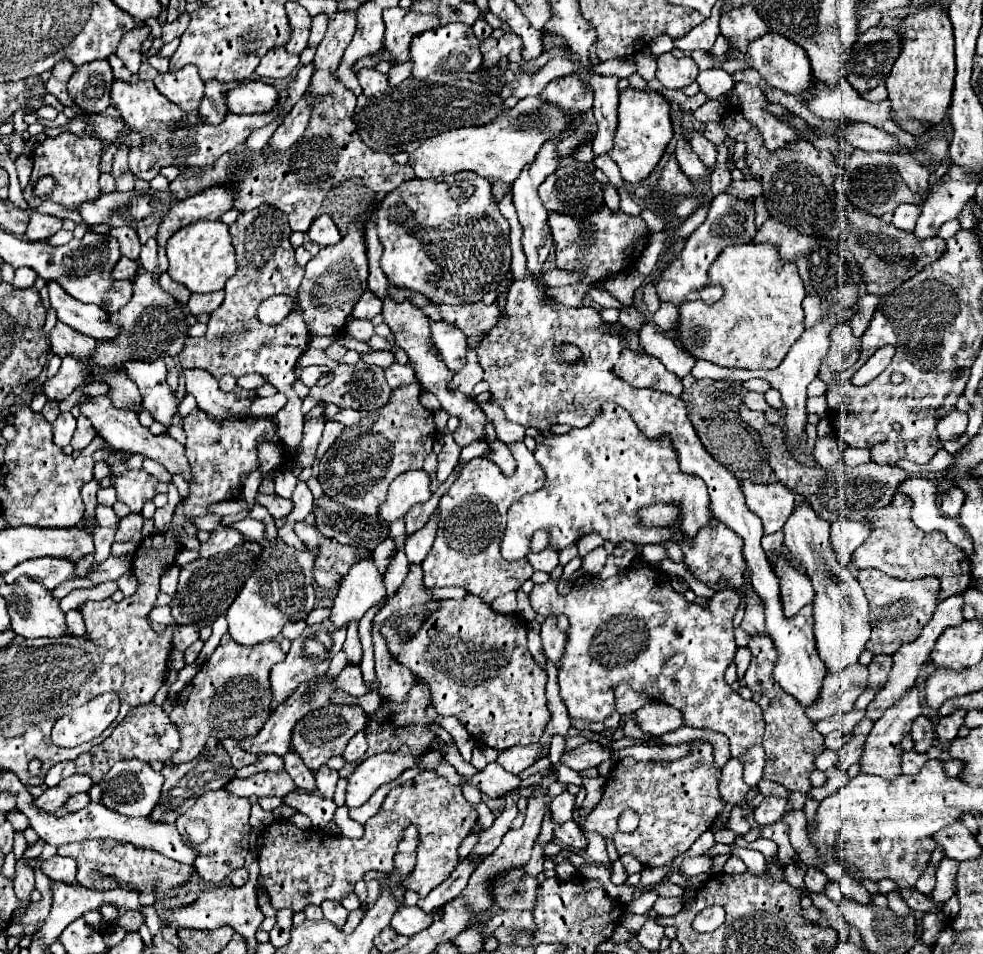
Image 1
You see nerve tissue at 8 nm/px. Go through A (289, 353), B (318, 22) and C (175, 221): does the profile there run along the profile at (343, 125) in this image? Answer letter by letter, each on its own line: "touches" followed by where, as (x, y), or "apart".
A: touches (273, 207)
B: touches (325, 32)
C: touches (208, 189)

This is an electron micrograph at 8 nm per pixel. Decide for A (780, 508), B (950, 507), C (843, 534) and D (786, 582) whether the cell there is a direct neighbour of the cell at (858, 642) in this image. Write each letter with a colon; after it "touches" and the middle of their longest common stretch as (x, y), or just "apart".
A: touches (787, 518)
B: apart
C: touches (833, 548)
D: touches (810, 582)

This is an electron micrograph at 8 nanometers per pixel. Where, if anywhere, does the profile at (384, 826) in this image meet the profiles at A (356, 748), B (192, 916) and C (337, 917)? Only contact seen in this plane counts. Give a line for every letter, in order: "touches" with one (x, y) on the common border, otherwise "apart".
A: apart
B: touches (258, 863)
C: touches (330, 899)

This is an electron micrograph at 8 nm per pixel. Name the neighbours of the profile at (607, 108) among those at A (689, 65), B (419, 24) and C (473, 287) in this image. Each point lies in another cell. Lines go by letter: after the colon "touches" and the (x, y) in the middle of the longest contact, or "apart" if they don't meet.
A: apart
B: apart
C: apart

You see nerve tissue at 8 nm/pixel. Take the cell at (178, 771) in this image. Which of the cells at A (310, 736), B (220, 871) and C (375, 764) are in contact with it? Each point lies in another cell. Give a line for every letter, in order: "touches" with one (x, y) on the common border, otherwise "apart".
A: apart
B: touches (196, 799)
C: apart

